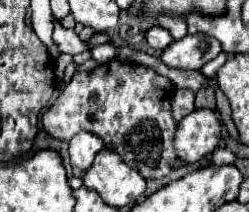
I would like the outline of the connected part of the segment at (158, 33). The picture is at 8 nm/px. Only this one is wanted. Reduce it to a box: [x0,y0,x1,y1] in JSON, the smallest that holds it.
[146,26,172,50]

